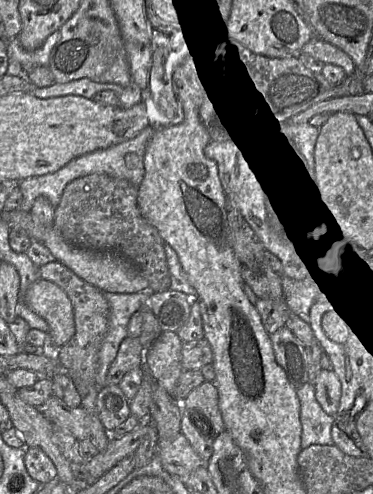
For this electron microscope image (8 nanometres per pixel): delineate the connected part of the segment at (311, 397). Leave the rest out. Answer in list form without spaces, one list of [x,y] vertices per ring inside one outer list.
[[[311,383],[303,384],[297,390],[300,401],[300,421],[302,426],[301,447],[310,445],[333,445],[331,437],[334,416],[327,414],[315,398],[315,388]]]

